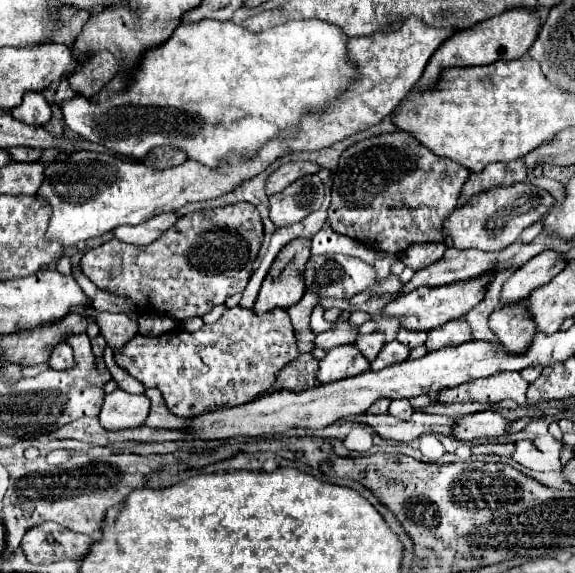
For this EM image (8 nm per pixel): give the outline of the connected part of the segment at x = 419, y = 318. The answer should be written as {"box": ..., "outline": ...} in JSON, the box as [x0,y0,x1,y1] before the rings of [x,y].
{"box":[381,275,491,331],"outline":[[[483,275],[481,279],[459,281],[459,283],[451,283],[451,285],[443,285],[443,287],[419,287],[407,295],[401,295],[399,299],[391,301],[383,309],[381,317],[397,321],[399,327],[405,327],[409,331],[431,331],[435,327],[445,325],[447,321],[467,315],[467,311],[471,311],[483,299],[483,291],[485,291],[485,285],[489,283],[489,279],[491,279],[489,275]]]}

